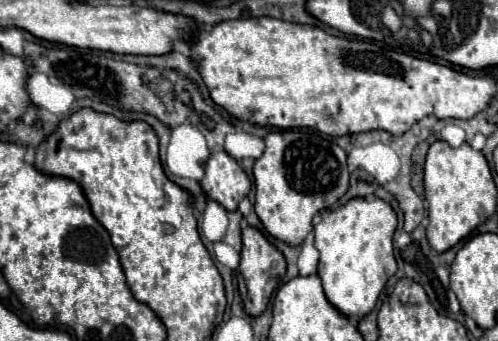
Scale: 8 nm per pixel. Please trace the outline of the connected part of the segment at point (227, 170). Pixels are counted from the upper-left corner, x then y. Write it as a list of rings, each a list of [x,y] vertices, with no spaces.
[[[219,150],[213,152],[205,164],[201,188],[209,198],[217,200],[227,210],[235,210],[239,200],[247,196],[251,180],[233,156]]]

